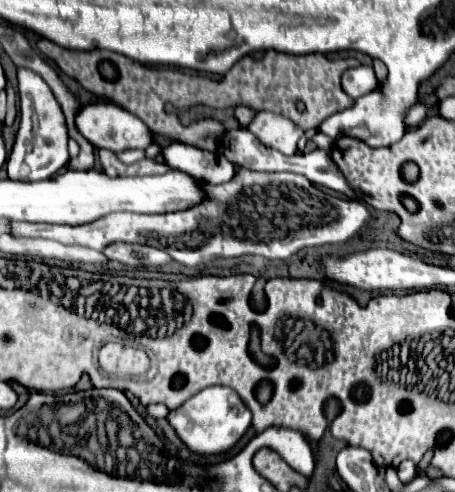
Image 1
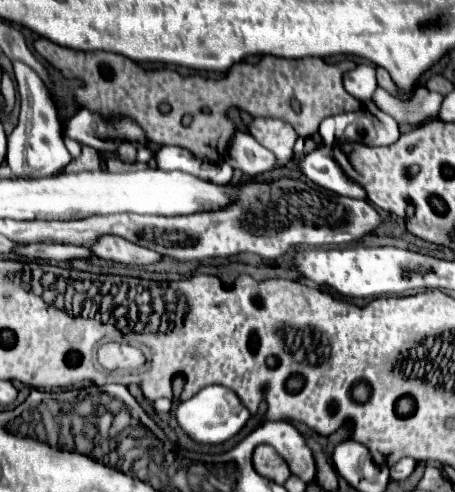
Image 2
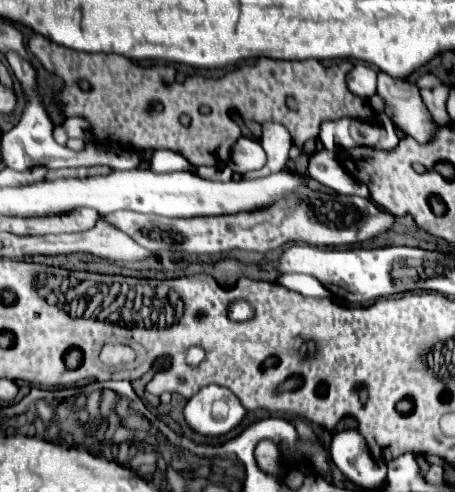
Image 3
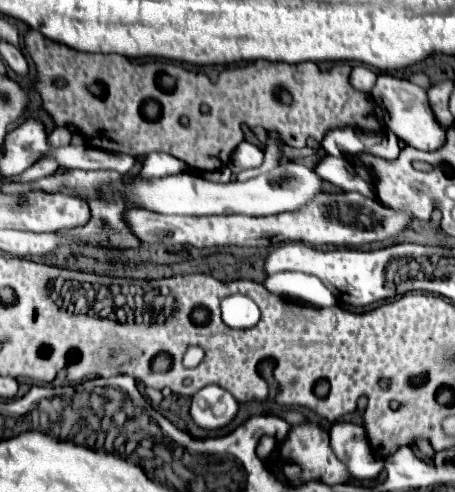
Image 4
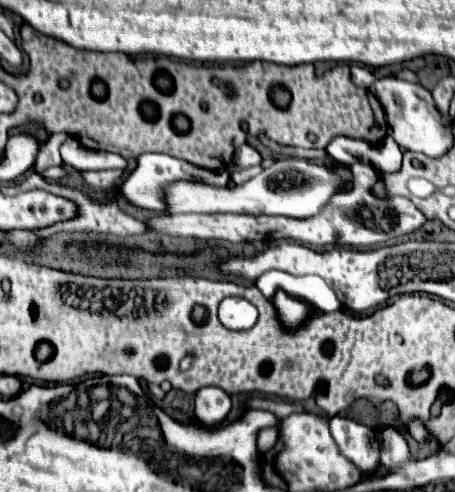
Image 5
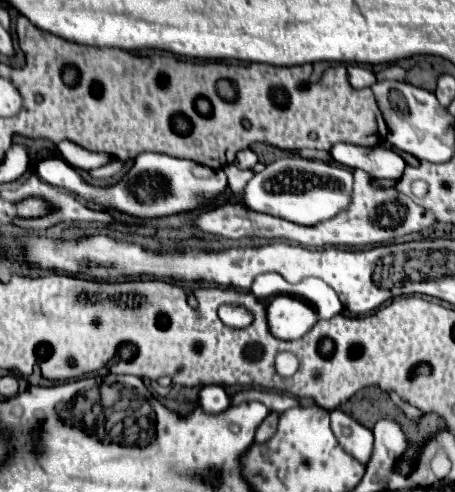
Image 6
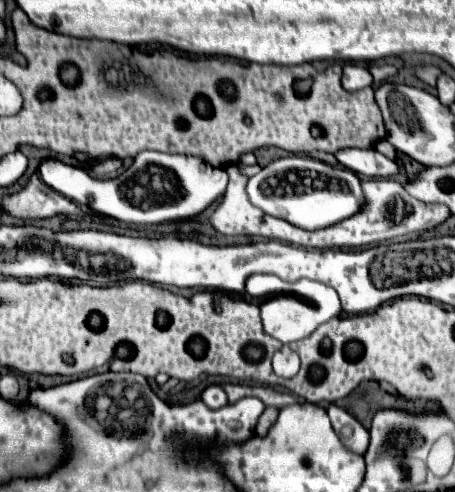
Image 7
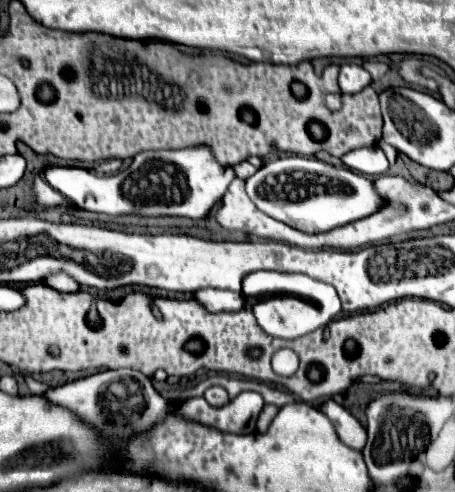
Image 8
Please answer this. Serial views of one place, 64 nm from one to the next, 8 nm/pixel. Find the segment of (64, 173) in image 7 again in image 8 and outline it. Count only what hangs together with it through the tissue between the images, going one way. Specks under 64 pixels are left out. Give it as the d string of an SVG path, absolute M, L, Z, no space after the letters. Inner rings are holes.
M206 146L184 150L152 150L134 156L134 162L120 174L96 176L84 168L46 166L46 182L66 196L74 206L110 216L184 216L204 218L224 196L234 178L234 170L220 166Z

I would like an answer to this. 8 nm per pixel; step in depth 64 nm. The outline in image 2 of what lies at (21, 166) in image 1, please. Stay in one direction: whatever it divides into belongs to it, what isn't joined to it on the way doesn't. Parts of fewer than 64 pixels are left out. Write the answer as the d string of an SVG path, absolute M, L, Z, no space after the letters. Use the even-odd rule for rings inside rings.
M14 62L14 74L16 74L18 92L22 98L22 110L20 110L18 126L8 136L6 164L20 178L54 176L72 160L72 156L68 154L66 146L64 146L64 128L60 122L56 104L50 98L46 84L40 80L40 76L30 66L26 66L22 62Z

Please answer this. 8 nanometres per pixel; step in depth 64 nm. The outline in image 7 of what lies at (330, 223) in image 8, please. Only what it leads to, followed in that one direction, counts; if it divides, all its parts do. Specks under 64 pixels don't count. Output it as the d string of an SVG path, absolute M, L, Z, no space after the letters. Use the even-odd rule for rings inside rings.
M286 156L264 166L248 180L250 202L274 218L282 218L304 230L320 230L344 220L360 208L360 178L344 166L330 166L308 156Z

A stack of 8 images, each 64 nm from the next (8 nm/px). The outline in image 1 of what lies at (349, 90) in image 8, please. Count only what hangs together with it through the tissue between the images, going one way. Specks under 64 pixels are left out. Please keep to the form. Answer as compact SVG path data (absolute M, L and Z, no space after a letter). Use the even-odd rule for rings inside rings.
M372 66L350 68L342 74L342 90L352 98L364 96L368 90L372 90L376 86L378 86L378 80L374 76Z

